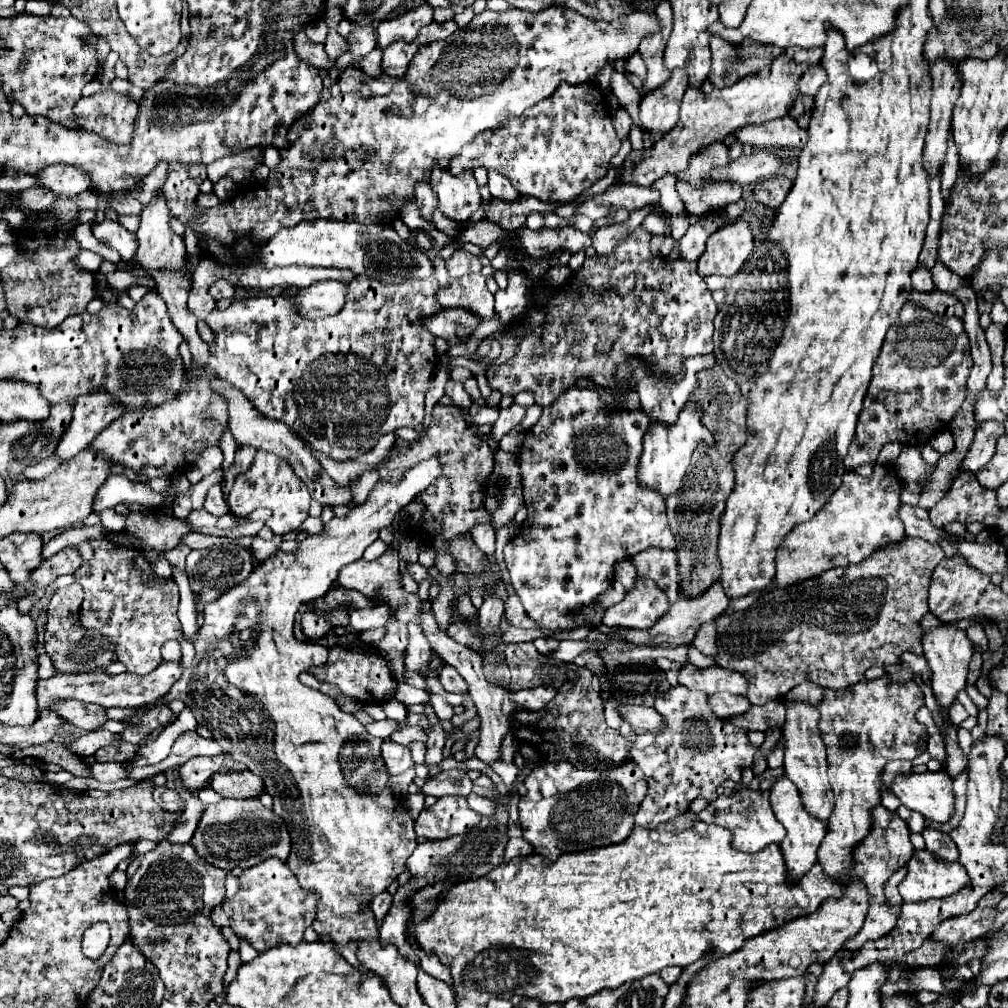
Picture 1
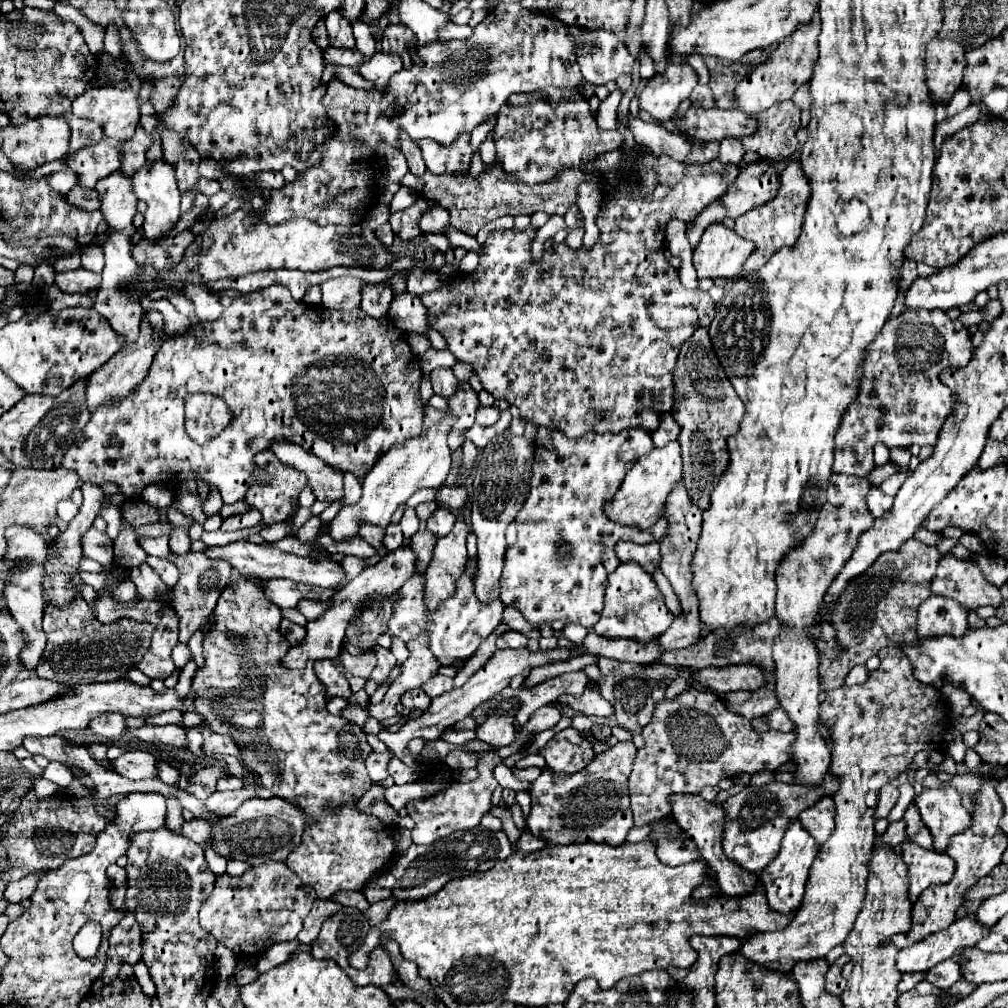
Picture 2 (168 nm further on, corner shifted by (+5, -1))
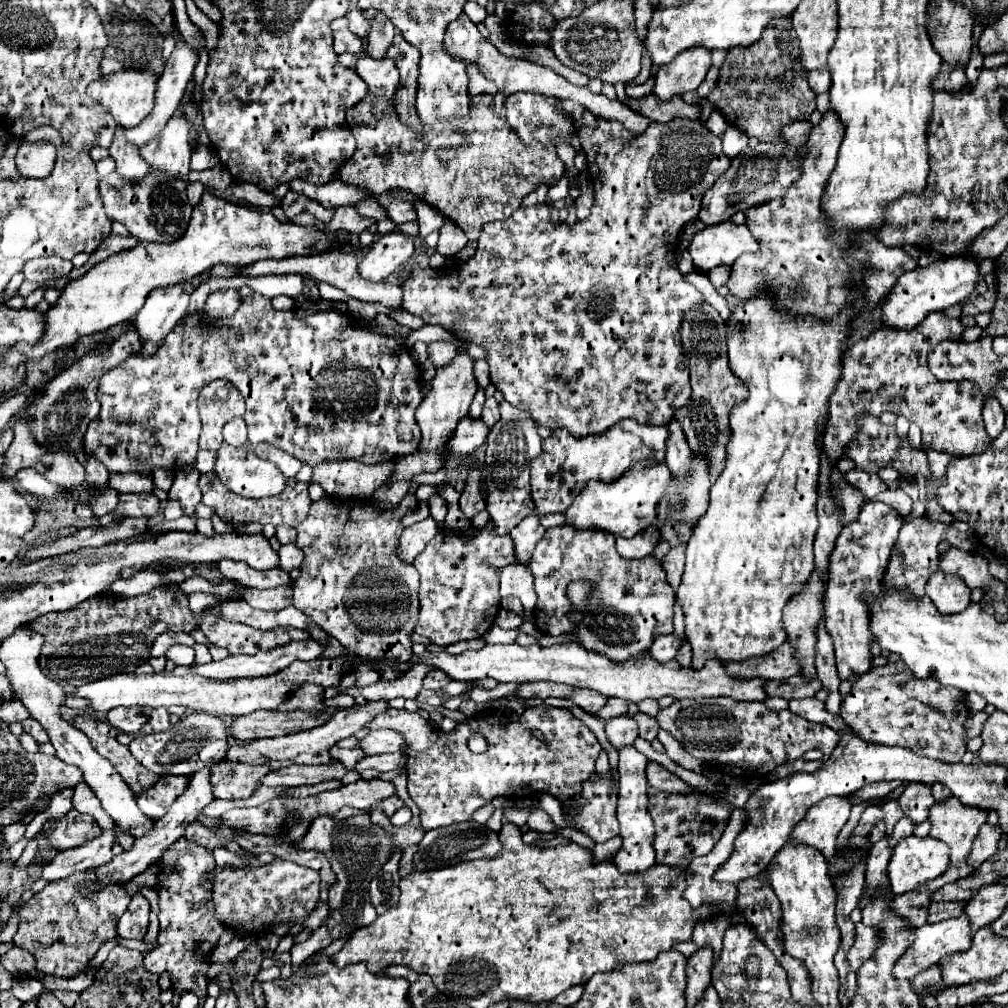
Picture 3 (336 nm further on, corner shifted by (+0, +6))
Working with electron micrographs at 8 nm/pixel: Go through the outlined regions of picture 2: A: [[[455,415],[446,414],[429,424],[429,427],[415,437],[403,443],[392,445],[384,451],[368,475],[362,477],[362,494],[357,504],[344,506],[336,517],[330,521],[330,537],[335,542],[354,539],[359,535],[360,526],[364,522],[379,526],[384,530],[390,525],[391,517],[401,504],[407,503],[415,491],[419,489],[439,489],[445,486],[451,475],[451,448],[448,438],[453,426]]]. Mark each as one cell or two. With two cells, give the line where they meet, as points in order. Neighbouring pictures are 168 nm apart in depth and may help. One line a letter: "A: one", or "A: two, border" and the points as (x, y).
A: one

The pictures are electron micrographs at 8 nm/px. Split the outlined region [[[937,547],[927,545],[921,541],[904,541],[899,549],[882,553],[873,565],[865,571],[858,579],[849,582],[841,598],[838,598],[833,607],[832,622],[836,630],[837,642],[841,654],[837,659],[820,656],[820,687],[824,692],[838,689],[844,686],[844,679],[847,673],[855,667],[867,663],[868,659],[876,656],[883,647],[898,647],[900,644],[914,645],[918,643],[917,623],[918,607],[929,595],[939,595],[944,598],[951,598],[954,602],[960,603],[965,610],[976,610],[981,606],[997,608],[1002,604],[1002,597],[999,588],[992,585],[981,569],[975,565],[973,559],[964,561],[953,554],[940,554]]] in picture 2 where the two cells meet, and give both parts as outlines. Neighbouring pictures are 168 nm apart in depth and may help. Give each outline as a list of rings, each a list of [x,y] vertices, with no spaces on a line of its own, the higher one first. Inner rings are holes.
[[[904,541],[899,549],[882,553],[873,565],[865,571],[858,579],[849,582],[841,598],[838,598],[833,607],[832,622],[836,630],[837,642],[840,646],[841,654],[837,659],[820,656],[820,687],[824,692],[838,689],[844,686],[844,679],[847,673],[855,667],[867,663],[868,659],[876,656],[883,647],[898,647],[900,644],[914,645],[918,643],[917,623],[918,607],[926,597],[931,594],[930,584],[936,573],[939,558],[942,557],[937,547],[927,545],[921,541]]]
[[[953,554],[939,558],[931,594],[951,598],[965,610],[976,610],[981,606],[997,608],[1002,604],[1000,587],[992,585],[973,559],[964,561]]]

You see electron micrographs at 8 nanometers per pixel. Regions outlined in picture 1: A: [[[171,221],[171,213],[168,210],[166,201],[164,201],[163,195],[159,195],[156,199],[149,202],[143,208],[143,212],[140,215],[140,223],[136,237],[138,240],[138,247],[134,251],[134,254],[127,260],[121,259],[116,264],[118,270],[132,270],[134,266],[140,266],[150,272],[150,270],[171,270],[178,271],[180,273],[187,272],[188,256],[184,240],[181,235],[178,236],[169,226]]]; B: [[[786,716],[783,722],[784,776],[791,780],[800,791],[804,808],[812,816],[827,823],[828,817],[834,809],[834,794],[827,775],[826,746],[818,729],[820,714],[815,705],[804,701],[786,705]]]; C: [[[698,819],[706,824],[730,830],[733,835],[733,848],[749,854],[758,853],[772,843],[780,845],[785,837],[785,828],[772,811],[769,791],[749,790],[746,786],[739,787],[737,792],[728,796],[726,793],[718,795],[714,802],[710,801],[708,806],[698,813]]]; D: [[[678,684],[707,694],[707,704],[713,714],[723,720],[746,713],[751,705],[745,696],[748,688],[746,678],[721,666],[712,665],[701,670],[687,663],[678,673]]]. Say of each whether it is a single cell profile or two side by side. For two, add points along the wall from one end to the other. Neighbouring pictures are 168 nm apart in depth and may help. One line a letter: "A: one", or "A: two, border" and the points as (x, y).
A: one
B: one
C: one
D: two, border (707, 695), (721, 691), (744, 695)

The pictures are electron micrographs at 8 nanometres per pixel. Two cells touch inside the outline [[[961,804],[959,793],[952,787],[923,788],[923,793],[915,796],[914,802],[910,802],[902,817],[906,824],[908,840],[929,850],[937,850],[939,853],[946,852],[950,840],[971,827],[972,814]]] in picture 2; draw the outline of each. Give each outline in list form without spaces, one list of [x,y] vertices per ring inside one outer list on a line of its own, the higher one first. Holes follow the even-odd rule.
[[[952,787],[923,788],[923,793],[915,796],[923,823],[929,829],[933,840],[933,850],[946,852],[950,840],[971,827],[972,814],[961,805],[959,793]]]
[[[910,802],[909,807],[905,810],[902,820],[906,824],[908,840],[914,841],[926,849],[933,850],[933,840],[929,829],[922,821],[920,811],[914,802]]]

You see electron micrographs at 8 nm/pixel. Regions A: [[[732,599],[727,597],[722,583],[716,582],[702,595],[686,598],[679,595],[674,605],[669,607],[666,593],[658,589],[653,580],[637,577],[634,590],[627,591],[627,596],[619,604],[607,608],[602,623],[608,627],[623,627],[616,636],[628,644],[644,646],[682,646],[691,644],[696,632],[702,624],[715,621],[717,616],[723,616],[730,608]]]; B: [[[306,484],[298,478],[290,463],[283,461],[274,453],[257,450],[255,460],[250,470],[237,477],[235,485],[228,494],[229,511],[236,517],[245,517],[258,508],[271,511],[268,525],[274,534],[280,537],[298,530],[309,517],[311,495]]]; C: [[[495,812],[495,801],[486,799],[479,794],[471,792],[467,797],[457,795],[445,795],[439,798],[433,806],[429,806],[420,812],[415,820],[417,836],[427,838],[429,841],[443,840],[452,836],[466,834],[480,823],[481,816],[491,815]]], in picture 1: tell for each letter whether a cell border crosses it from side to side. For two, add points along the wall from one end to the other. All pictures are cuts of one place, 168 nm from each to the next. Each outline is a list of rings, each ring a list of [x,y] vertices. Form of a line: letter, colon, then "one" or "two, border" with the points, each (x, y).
A: two, border (669, 607), (665, 613), (646, 629), (623, 629)
B: one
C: two, border (467, 797), (467, 804), (481, 815)

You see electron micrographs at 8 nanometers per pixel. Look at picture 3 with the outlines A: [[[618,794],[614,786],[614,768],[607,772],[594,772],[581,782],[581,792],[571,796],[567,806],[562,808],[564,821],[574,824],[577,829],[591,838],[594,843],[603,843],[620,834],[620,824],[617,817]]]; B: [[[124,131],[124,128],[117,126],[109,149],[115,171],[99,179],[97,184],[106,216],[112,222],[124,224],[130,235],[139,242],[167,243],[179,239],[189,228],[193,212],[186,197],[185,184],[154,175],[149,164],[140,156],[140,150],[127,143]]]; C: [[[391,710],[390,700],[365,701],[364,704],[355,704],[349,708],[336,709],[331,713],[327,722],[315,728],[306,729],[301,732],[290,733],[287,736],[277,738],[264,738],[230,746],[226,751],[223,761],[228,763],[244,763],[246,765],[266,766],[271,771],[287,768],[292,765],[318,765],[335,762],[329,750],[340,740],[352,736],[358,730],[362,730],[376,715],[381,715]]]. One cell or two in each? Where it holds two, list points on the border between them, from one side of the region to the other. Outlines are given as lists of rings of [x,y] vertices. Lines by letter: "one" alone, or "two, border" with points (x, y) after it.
A: one
B: two, border (114, 171), (132, 185), (135, 185), (151, 171)
C: one

